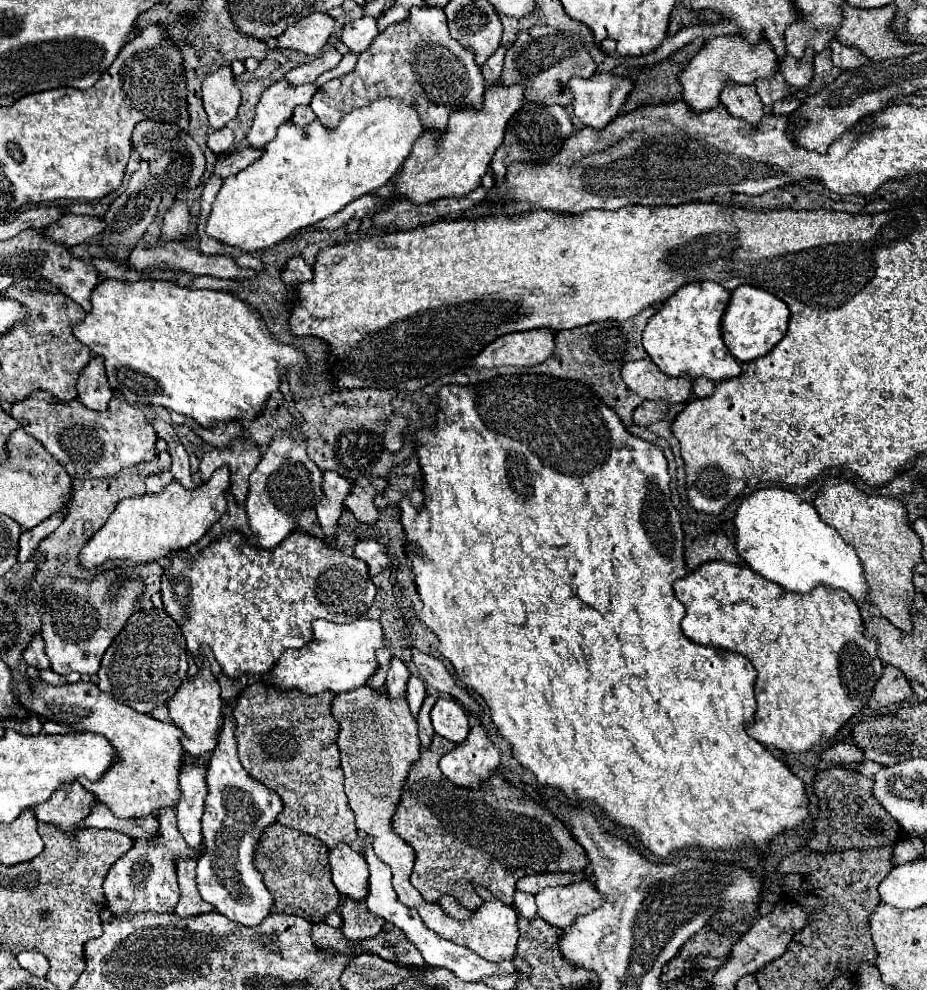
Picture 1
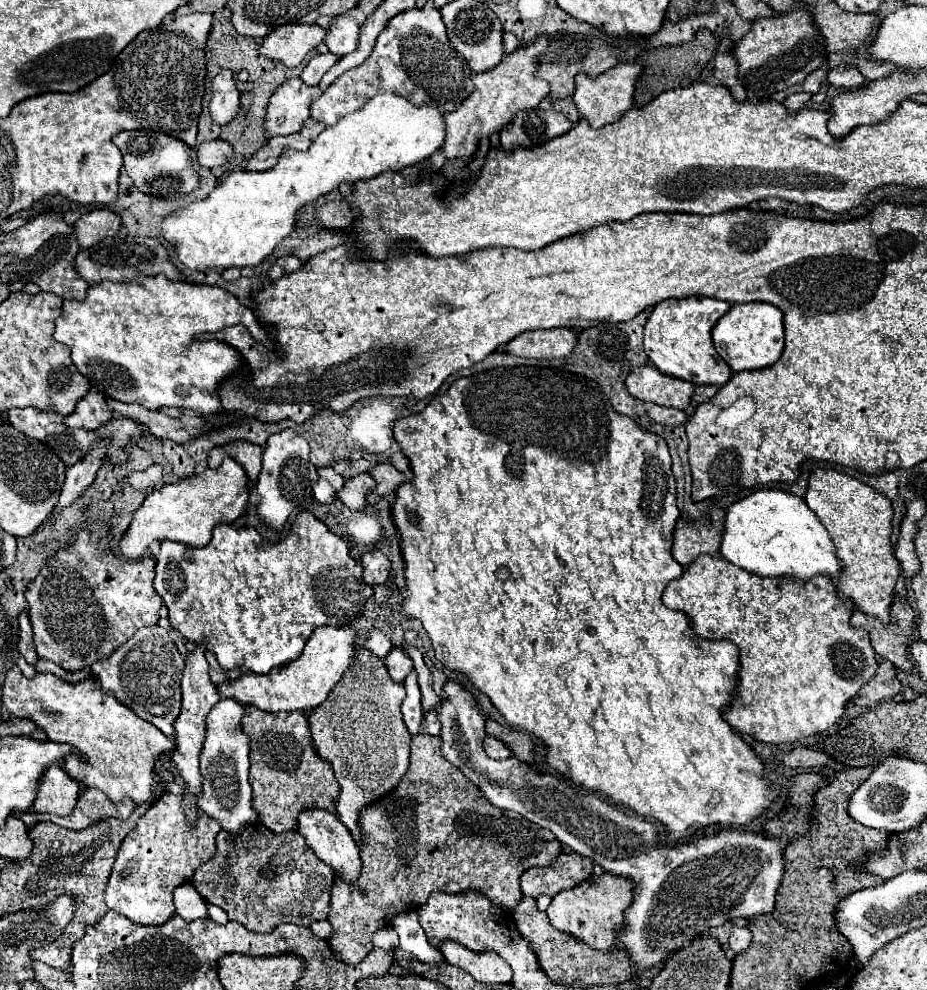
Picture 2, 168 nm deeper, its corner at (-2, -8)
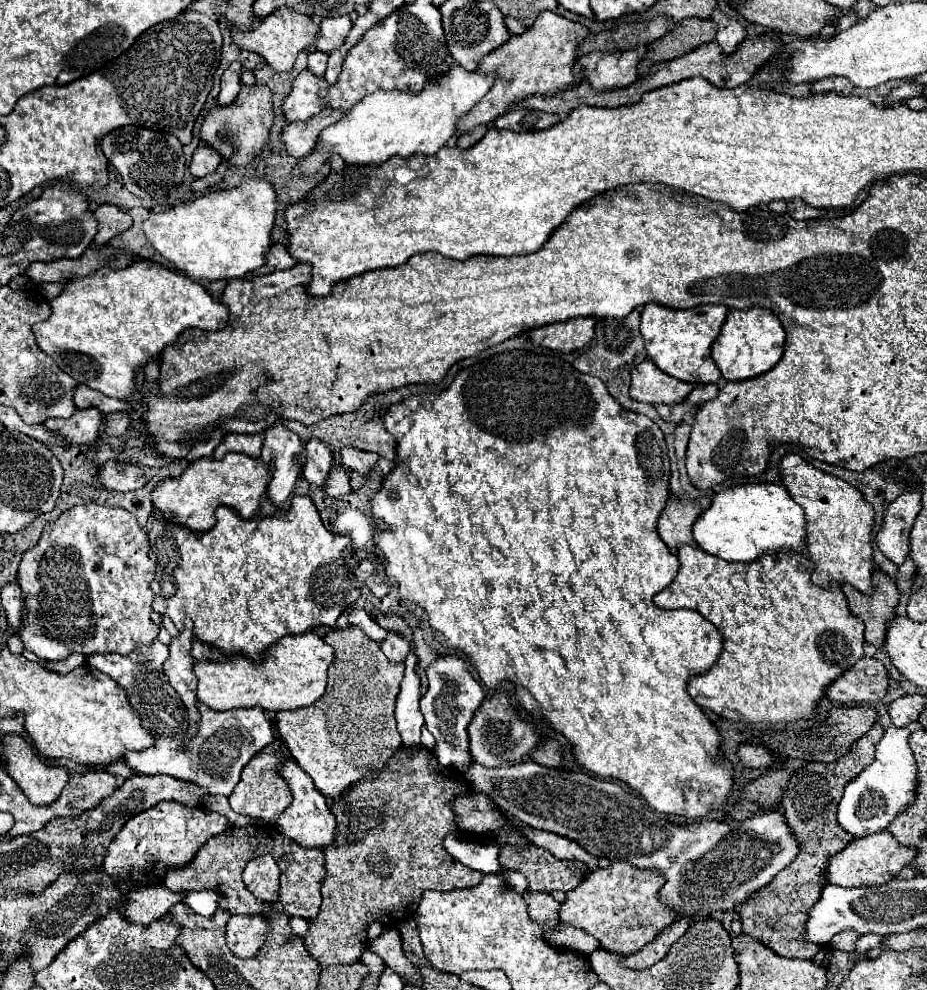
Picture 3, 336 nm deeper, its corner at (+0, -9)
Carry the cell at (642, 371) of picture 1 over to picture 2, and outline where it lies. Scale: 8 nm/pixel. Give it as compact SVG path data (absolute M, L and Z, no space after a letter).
M652 364L634 368L626 378L626 388L638 400L680 410L688 408L694 392L694 384L666 376L658 372L658 368L654 368Z

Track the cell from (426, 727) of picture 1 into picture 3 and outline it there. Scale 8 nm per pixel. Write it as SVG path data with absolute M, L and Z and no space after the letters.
M378 615L378 623L382 625L382 629L392 631L392 633L400 633L410 645L412 645L412 653L416 653L416 645L414 645L414 635L412 629L406 625L406 621L398 615Z

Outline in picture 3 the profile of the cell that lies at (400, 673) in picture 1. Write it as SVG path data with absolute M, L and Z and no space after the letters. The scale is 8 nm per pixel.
M388 633L388 637L380 643L380 649L388 657L388 661L402 663L406 659L406 655L410 653L410 643L402 635Z

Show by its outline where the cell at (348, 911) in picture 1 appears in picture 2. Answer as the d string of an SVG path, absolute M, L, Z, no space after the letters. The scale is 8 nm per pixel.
M418 734L412 738L410 766L400 784L382 798L368 804L360 812L358 824L364 840L360 846L362 874L356 882L350 884L336 874L330 890L332 910L328 922L334 930L328 938L328 946L332 948L332 954L346 964L356 964L366 958L366 954L374 948L374 932L390 926L394 914L422 906L432 890L442 890L446 894L478 890L494 904L514 910L522 898L520 874L534 866L552 864L554 858L562 852L560 842L550 830L540 828L516 812L504 812L490 804L482 790L474 786L460 768L442 758L440 738L428 734Z

